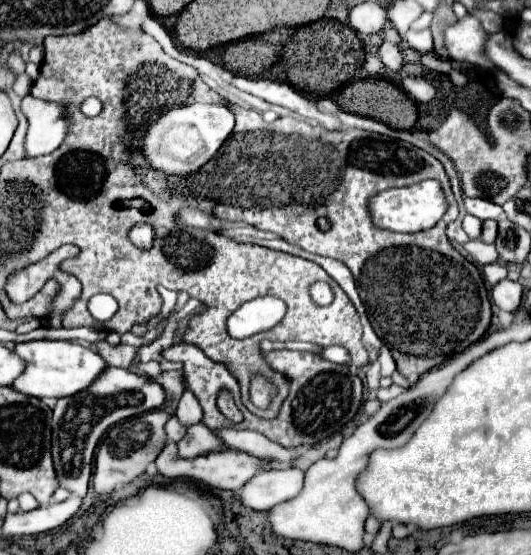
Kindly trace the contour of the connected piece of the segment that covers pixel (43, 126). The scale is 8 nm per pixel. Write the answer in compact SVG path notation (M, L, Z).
M27 94L23 98L21 110L29 120L29 130L25 138L27 156L51 154L63 144L69 132L69 122L63 104L45 102Z

